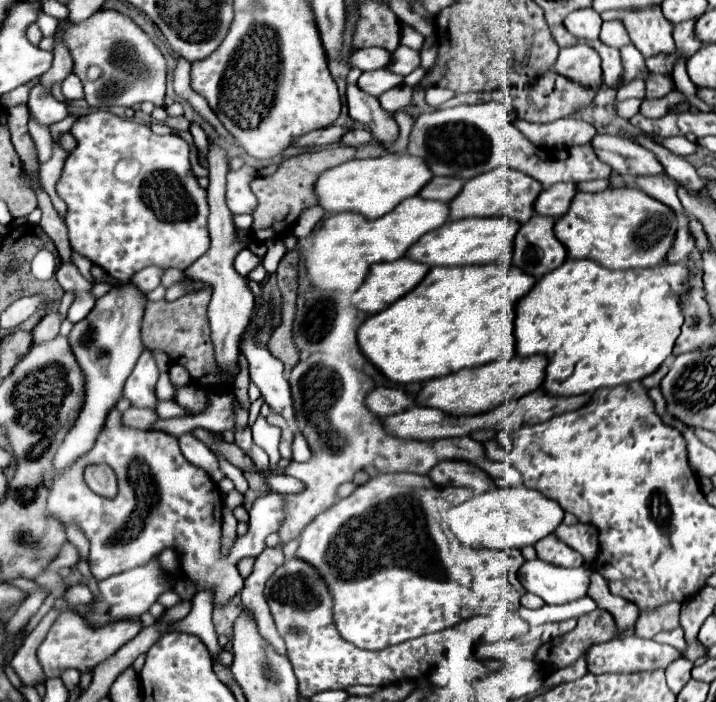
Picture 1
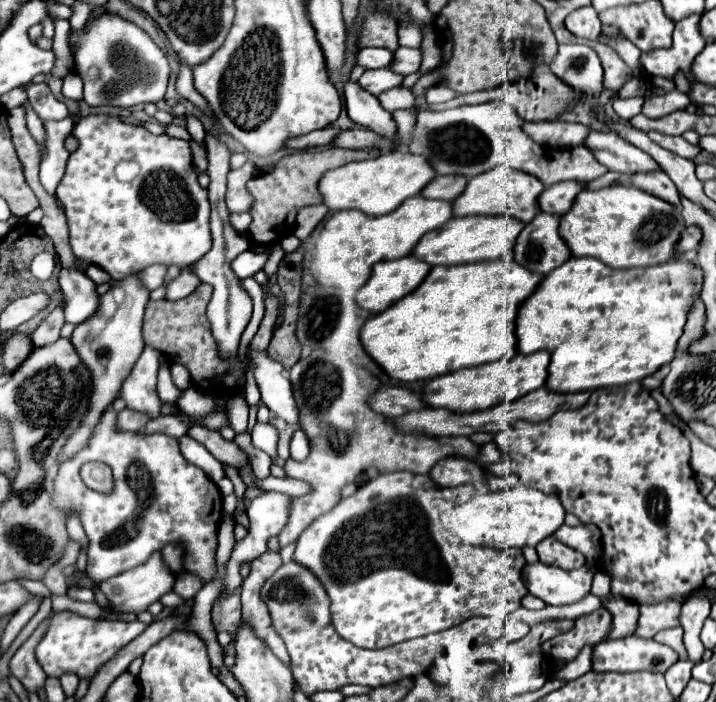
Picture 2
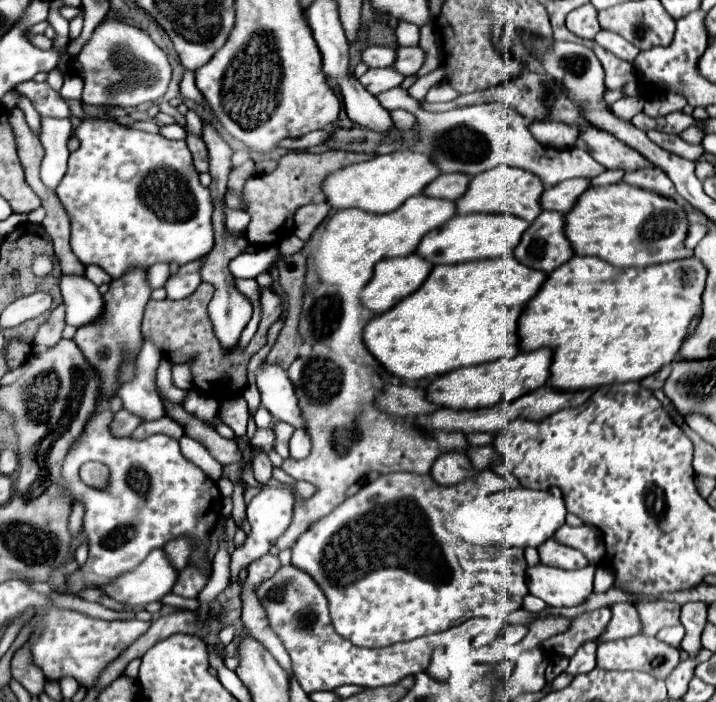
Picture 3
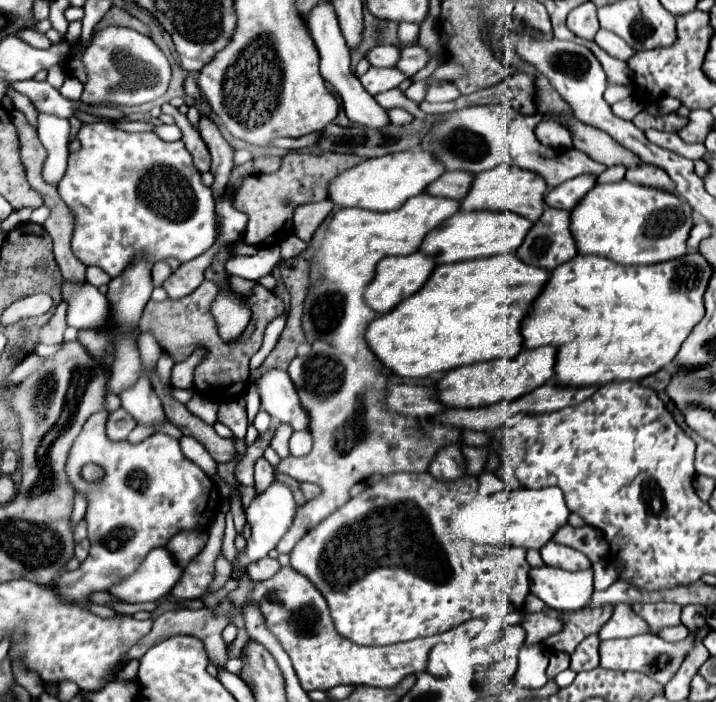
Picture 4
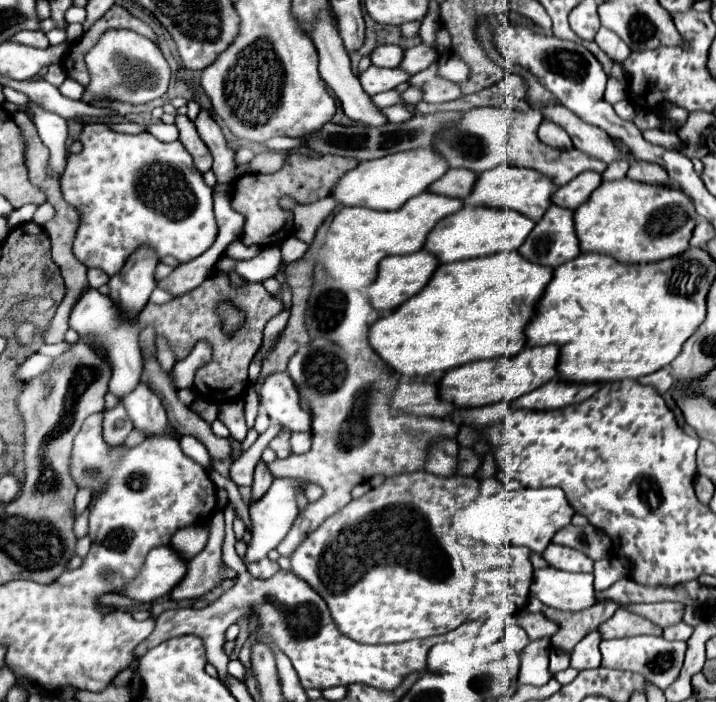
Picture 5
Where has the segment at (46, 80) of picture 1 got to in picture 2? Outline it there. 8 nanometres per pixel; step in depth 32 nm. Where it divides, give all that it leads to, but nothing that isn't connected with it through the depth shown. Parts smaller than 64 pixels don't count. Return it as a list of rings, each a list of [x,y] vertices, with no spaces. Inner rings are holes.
[[[56,18],[54,22],[56,22],[56,34],[54,34],[52,52],[56,54],[56,64],[54,64],[52,74],[48,74],[48,78],[64,78],[68,72],[72,72],[72,66],[74,66],[68,38],[66,38],[70,24],[68,24],[68,20],[60,20],[60,18]]]

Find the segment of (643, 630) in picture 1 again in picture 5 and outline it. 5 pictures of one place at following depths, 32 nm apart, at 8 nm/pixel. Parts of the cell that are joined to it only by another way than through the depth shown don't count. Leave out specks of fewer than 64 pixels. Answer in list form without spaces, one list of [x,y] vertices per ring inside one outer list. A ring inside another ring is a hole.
[[[656,602],[656,604],[628,604],[628,610],[644,616],[660,628],[678,624],[684,614],[684,604],[680,602]]]

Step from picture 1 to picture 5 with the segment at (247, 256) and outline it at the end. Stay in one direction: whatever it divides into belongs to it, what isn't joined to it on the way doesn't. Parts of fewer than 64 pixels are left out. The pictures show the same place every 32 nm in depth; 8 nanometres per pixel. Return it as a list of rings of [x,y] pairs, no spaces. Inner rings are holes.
[[[266,246],[260,250],[258,256],[250,260],[234,260],[222,256],[215,264],[217,270],[226,274],[236,272],[248,282],[260,282],[264,278],[270,278],[280,270],[280,266],[282,266],[282,256],[278,246]]]

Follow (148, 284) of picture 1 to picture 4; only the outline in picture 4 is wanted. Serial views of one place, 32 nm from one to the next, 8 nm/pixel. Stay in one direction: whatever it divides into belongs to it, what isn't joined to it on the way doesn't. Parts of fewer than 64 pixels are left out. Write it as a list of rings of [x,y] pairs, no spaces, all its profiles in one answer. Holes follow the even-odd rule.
[[[156,262],[154,268],[152,268],[152,284],[154,284],[154,286],[162,286],[164,280],[166,280],[170,274],[172,274],[172,270],[170,270],[170,266],[168,266],[166,262]]]

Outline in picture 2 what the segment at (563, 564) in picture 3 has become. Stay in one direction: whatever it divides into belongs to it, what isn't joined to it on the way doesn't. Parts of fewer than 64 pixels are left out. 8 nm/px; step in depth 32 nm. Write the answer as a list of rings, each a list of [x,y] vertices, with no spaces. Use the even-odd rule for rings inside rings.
[[[548,536],[544,538],[538,546],[538,558],[544,562],[544,564],[550,564],[550,566],[560,566],[560,568],[580,568],[584,566],[586,558],[576,552],[574,548],[566,546],[566,544],[560,544],[560,540],[556,540],[554,536]]]

